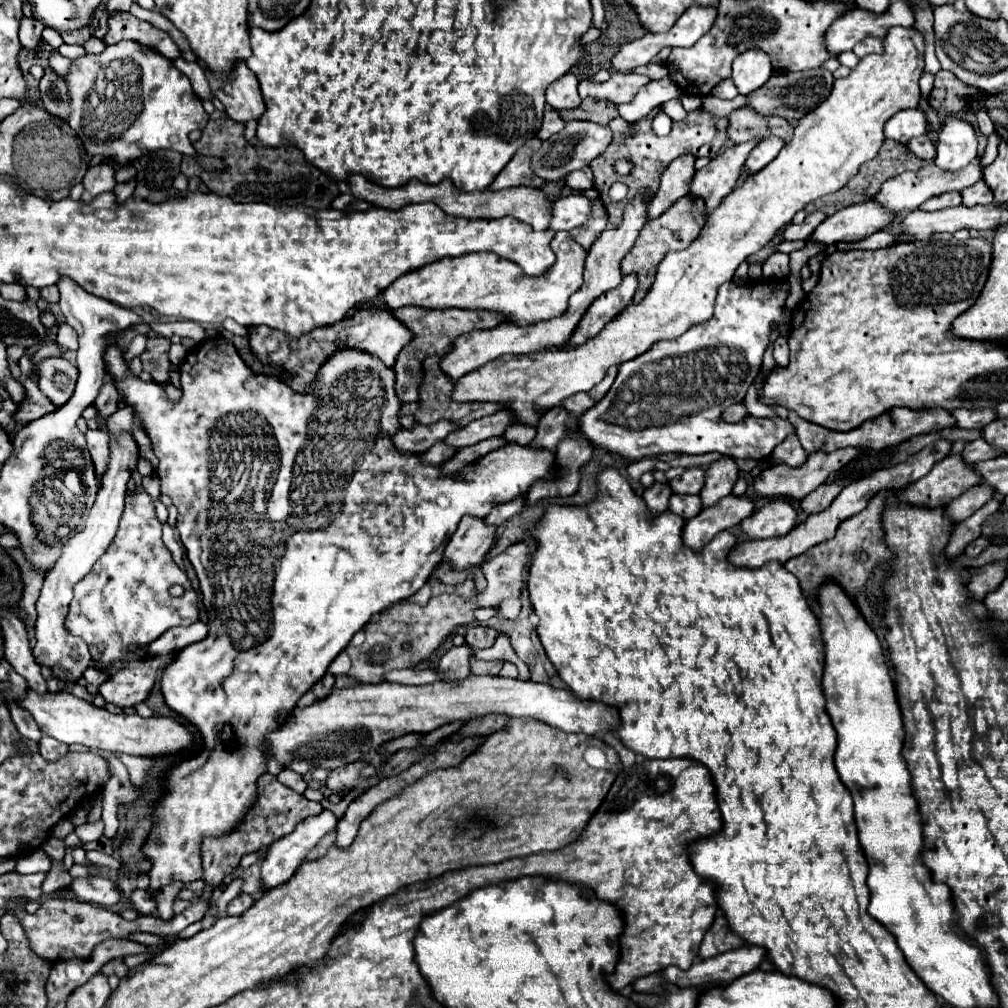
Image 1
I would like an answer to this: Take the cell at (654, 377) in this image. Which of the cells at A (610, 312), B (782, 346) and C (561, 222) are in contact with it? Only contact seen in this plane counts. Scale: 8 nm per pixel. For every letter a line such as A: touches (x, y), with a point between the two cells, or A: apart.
A: apart
B: touches (782, 334)
C: apart

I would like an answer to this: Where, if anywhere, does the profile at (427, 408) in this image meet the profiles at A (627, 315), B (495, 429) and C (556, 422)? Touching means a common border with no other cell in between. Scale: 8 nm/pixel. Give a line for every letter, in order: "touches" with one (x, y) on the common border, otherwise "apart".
A: touches (473, 401)
B: touches (481, 417)
C: apart

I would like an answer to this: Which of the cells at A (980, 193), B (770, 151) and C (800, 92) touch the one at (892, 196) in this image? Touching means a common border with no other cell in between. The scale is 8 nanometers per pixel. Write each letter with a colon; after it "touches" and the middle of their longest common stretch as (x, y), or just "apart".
A: touches (971, 184)
B: apart
C: apart

